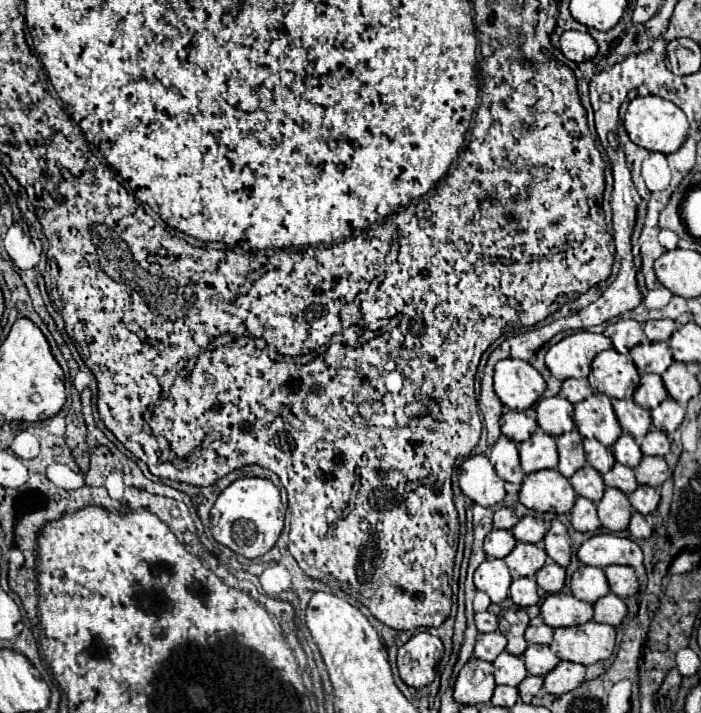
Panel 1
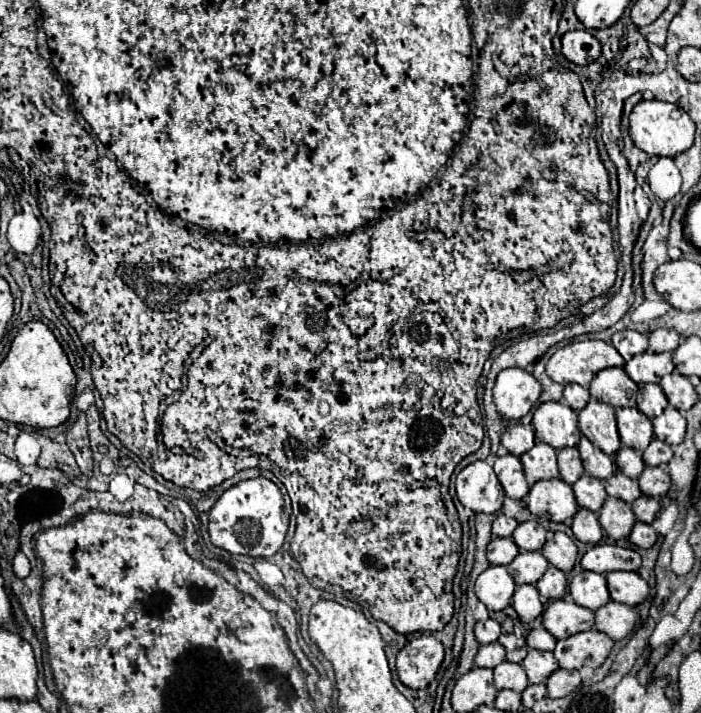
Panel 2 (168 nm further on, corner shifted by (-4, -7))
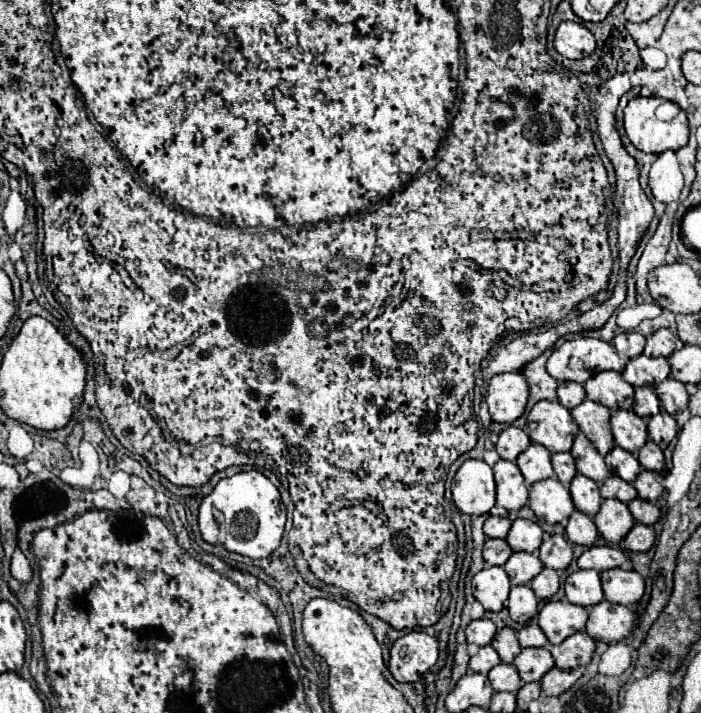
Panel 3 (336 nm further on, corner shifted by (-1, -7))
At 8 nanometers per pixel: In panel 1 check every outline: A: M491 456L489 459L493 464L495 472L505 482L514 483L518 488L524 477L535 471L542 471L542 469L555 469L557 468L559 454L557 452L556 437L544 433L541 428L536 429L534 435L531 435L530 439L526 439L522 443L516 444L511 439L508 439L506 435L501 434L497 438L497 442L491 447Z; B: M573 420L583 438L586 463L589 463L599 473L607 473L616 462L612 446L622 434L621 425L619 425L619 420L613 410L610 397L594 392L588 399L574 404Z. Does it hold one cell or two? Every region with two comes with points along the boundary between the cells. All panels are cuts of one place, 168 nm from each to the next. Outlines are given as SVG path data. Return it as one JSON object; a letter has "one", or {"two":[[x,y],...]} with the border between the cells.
{"A":{"two":[[517,444],[516,449],[520,467],[526,474]]},"B":{"two":[[583,438],[596,438],[611,448]]}}

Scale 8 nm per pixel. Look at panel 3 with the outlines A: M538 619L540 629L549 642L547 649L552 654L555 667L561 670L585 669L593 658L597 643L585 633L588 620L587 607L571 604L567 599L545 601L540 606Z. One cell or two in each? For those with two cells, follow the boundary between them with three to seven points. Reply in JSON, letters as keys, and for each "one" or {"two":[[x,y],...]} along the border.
{"A":{"two":[[584,631],[576,631],[561,642],[549,645]]}}

